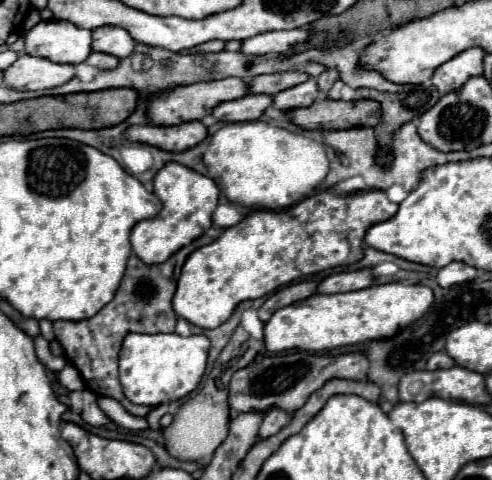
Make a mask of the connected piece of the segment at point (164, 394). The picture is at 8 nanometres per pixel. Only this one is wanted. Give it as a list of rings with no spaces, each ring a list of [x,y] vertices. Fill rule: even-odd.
[[[128,334],[120,348],[120,382],[124,396],[134,404],[158,406],[190,394],[202,380],[210,340],[204,334]]]

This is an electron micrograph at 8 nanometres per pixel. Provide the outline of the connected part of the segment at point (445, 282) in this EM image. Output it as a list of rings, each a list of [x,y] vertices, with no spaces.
[[[450,262],[448,266],[440,268],[438,270],[438,284],[442,288],[448,288],[452,284],[462,284],[462,282],[468,282],[468,280],[474,280],[476,278],[476,268],[464,264],[464,262]]]

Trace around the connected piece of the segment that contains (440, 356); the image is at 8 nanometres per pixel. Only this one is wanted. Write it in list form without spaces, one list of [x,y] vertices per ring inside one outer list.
[[[436,352],[430,356],[428,364],[426,364],[426,370],[438,370],[438,368],[452,368],[454,366],[454,360],[446,354],[446,352]]]

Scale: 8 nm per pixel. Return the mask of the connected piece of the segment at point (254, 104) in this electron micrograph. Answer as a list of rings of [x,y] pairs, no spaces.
[[[248,94],[240,100],[230,100],[224,104],[218,104],[212,110],[212,116],[220,122],[246,122],[246,120],[258,120],[262,112],[272,104],[270,96],[264,94]]]

